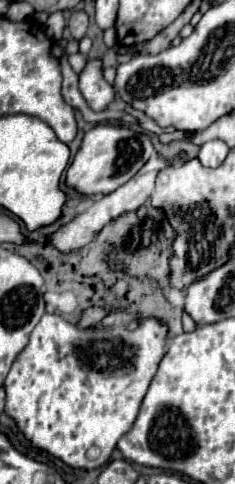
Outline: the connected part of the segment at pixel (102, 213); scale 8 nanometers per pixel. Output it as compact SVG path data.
M153 156L127 184L123 184L121 188L117 188L113 194L103 196L103 198L97 200L93 206L89 206L89 208L85 208L85 210L81 208L81 212L79 212L69 224L65 224L65 226L61 226L57 232L49 234L49 236L45 238L45 242L51 242L51 246L53 246L55 250L59 250L61 254L71 254L71 252L81 250L81 248L87 246L87 244L95 238L95 234L101 232L111 220L117 220L117 218L121 218L123 214L133 212L133 210L137 210L139 206L143 206L143 204L151 198L151 192L153 192L153 188L155 188L155 178L157 178L159 170L165 168L167 164L169 164L169 162L167 162L165 158Z

